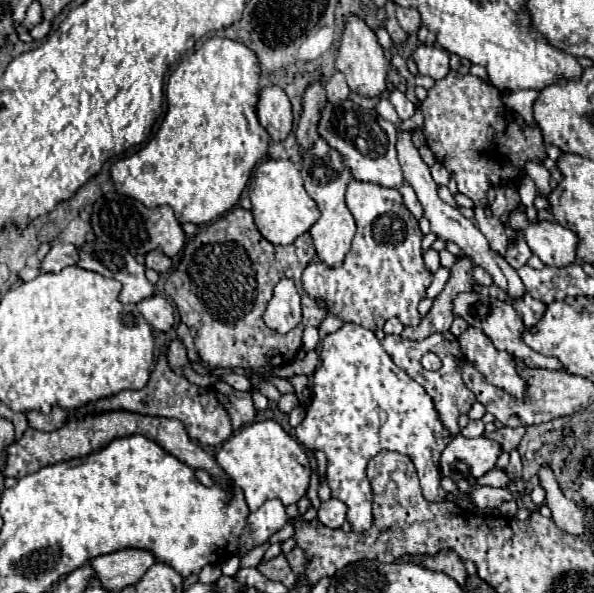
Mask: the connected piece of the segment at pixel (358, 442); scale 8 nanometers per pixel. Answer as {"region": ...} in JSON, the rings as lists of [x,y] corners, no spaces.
{"region":[[[343,324],[337,332],[325,336],[319,344],[319,360],[321,364],[315,368],[311,378],[311,404],[307,408],[305,420],[295,428],[297,440],[309,450],[325,450],[327,454],[327,480],[335,498],[347,504],[347,522],[351,524],[353,532],[365,532],[367,520],[371,520],[371,498],[365,468],[369,458],[379,454],[381,450],[395,450],[407,454],[417,468],[421,490],[427,502],[441,502],[445,500],[445,490],[441,488],[441,474],[439,474],[439,458],[449,440],[453,438],[439,420],[439,414],[429,398],[429,394],[411,378],[407,376],[389,354],[381,348],[377,336],[357,324]]]}

